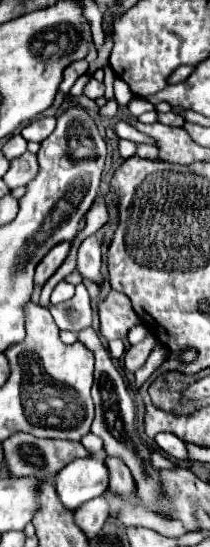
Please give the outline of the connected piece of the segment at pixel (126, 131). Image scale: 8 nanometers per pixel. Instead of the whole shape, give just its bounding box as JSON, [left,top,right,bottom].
[112,120,154,144]

